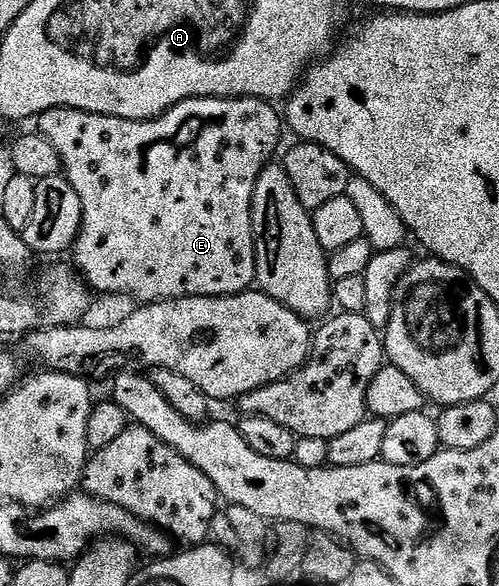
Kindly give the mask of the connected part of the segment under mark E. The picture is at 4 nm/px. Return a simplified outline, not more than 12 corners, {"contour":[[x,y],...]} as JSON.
{"contour":[[267,100],[51,108],[71,263],[141,305],[256,284]]}

